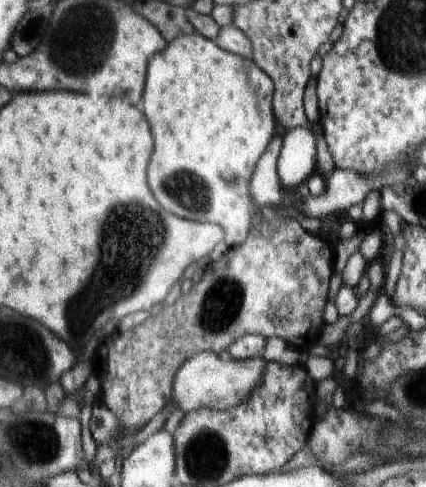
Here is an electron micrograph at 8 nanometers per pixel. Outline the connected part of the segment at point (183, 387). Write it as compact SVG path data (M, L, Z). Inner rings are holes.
M201 352L185 361L174 377L173 401L187 413L201 408L227 410L247 401L255 391L256 383L261 383L267 362L263 358L236 360L213 352Z

